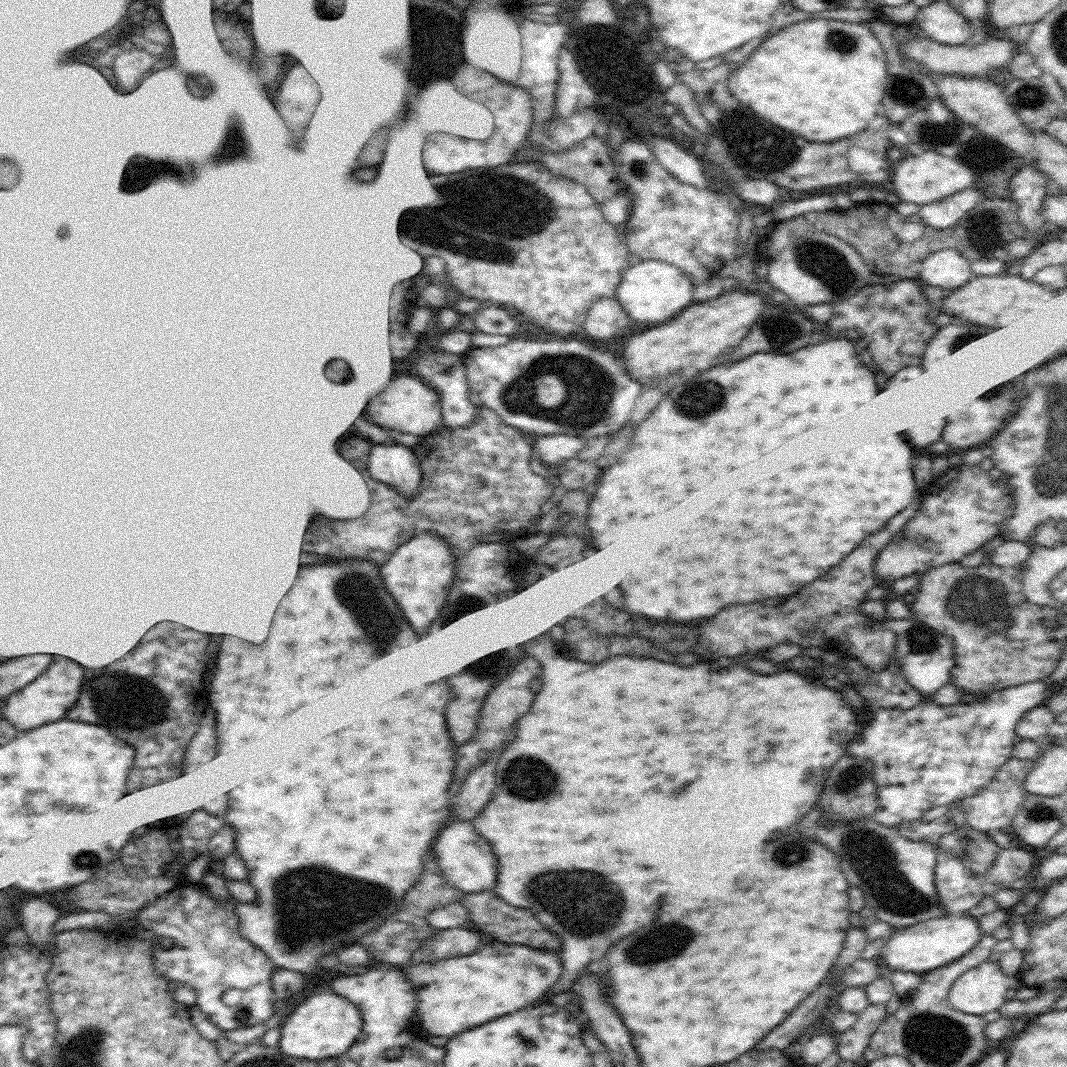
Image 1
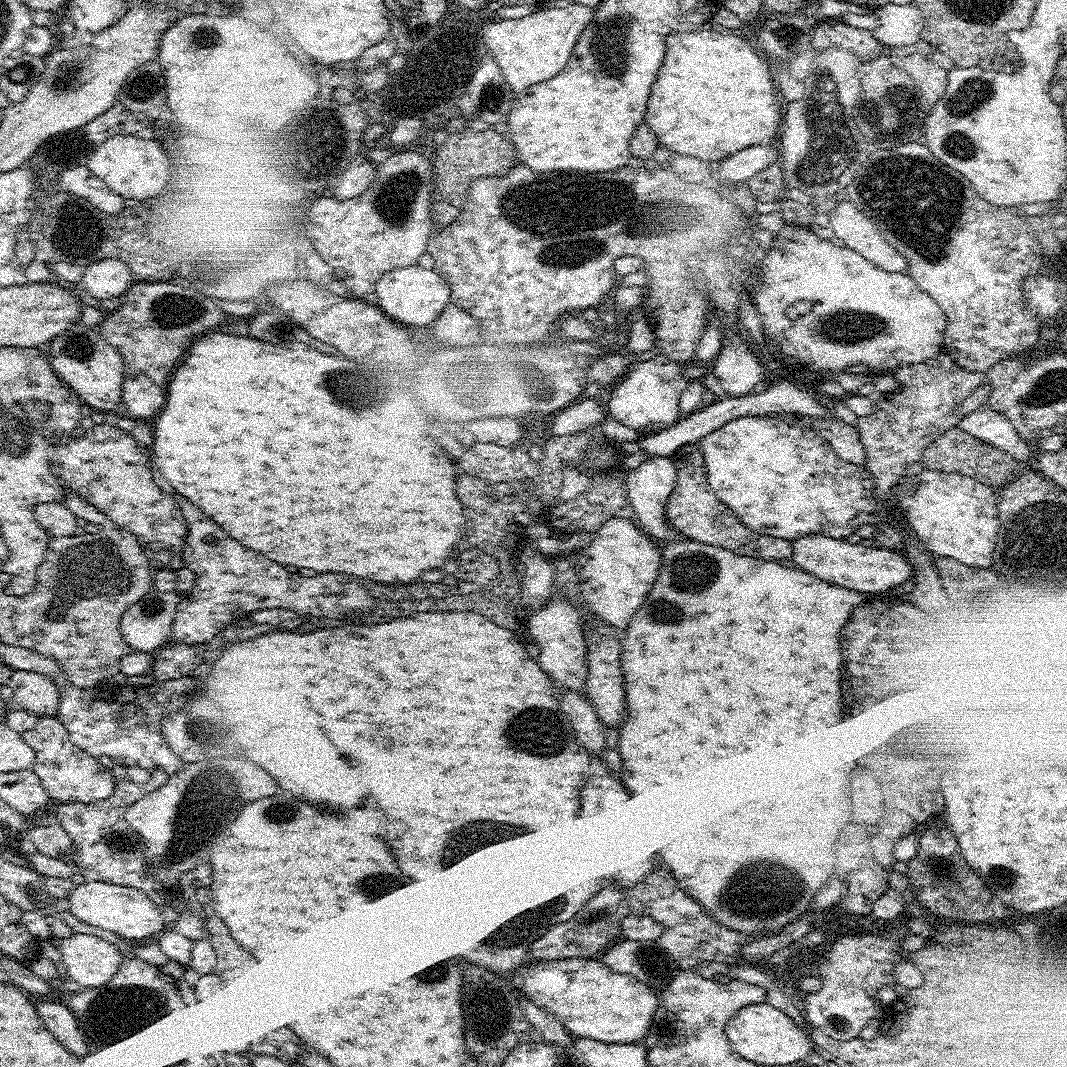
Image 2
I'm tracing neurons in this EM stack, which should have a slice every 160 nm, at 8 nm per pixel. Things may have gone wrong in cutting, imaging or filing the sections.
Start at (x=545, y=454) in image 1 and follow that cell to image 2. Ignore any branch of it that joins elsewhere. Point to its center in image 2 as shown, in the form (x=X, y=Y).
(x=505, y=431)

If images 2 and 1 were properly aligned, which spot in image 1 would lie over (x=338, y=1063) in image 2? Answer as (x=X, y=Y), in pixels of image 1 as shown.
(x=753, y=1045)

